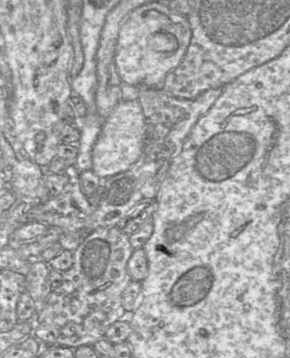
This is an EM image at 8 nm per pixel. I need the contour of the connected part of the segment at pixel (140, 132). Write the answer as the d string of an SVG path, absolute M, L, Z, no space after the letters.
M138 100L122 101L104 120L92 152L92 171L101 179L129 169L141 156L145 145L145 118Z

